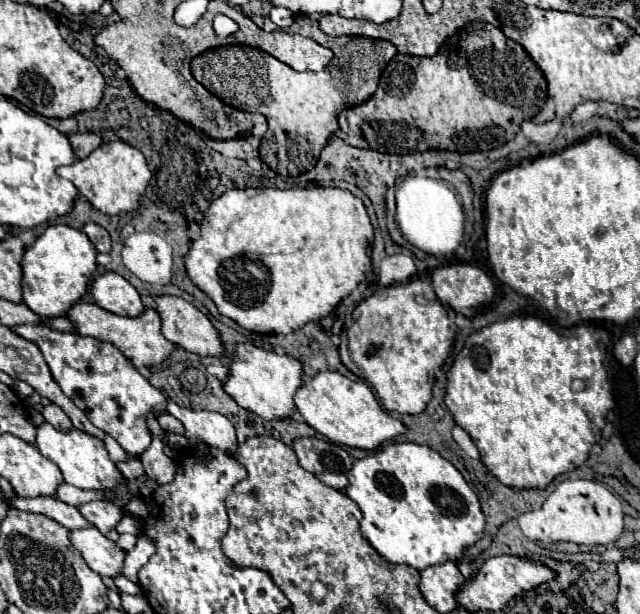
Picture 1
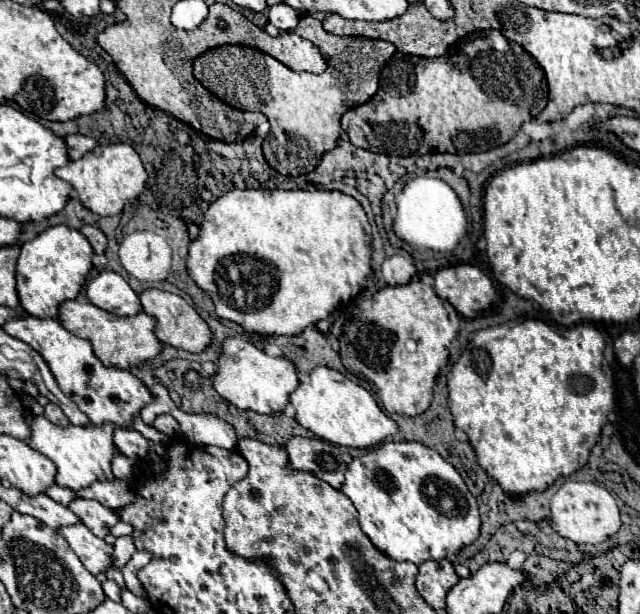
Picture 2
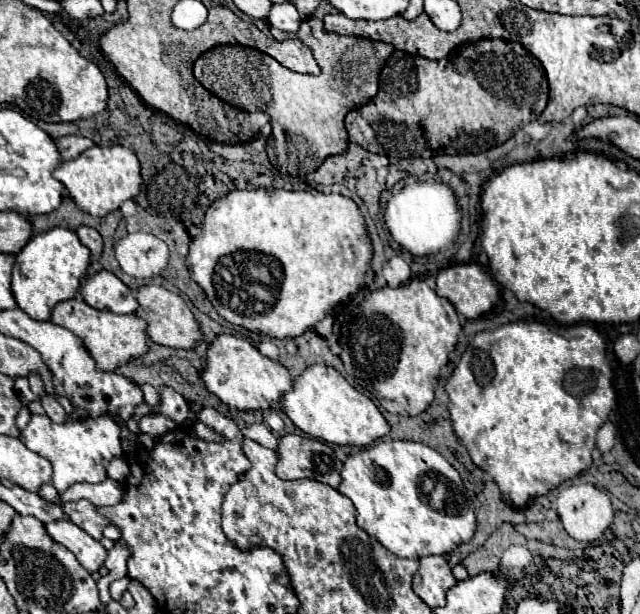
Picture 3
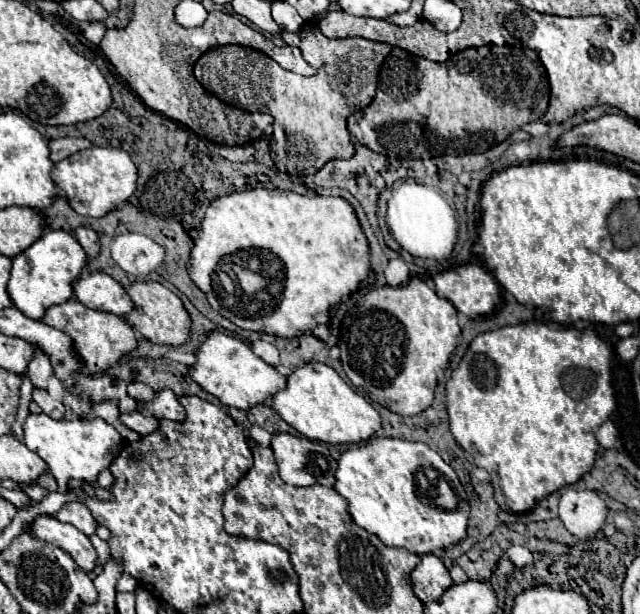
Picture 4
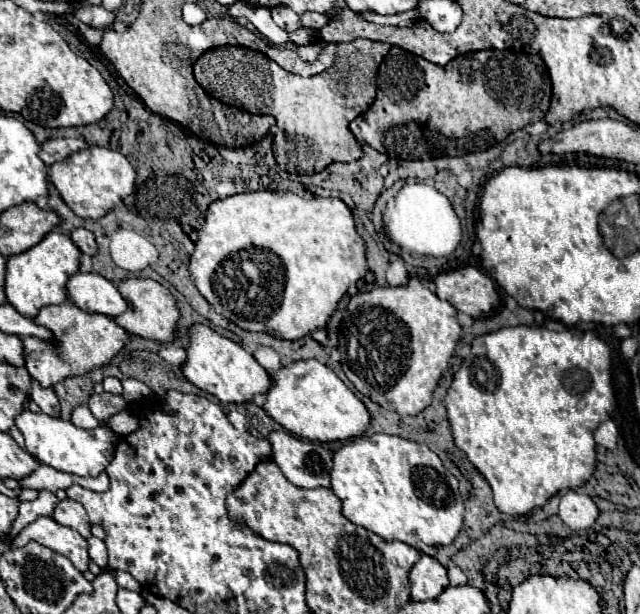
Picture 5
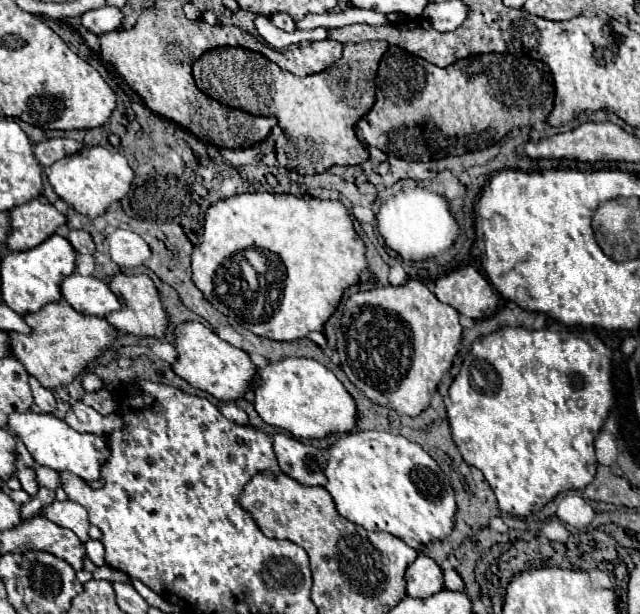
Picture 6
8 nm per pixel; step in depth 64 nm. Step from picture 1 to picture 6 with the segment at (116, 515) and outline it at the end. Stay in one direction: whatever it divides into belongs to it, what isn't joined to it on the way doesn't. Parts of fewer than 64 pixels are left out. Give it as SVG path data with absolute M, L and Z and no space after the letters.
M64 500L64 502L54 502L52 506L42 510L42 516L46 516L48 520L52 520L54 524L72 530L82 542L88 542L88 514L86 510L72 502L72 500Z

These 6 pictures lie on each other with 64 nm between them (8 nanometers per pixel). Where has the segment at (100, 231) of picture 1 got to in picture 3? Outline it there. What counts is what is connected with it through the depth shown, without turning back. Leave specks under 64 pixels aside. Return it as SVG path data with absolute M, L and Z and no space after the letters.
M80 226L80 228L76 230L76 234L78 234L78 238L90 248L92 256L94 256L94 258L100 258L102 248L104 248L104 240L102 240L102 236L100 236L94 228L90 228L90 226Z

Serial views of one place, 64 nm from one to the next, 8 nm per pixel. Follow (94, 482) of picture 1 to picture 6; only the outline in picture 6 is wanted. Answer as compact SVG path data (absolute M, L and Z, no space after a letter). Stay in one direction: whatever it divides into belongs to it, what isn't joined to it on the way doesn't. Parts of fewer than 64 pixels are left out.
M32 410L28 412L14 412L10 414L10 426L16 436L20 436L36 460L36 464L54 468L58 472L72 472L80 476L82 480L98 480L100 478L100 468L110 456L110 446L106 442L106 436L98 434L82 434L70 428L64 420L56 418L54 414L36 414Z

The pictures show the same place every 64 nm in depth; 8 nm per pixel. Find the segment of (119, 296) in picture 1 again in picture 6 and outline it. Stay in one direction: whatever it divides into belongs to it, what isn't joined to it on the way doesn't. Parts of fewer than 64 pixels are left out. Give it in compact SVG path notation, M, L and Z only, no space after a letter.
M78 272L70 274L62 282L62 298L74 310L88 316L106 318L108 314L122 308L118 296L104 280L98 280L94 276L82 276Z

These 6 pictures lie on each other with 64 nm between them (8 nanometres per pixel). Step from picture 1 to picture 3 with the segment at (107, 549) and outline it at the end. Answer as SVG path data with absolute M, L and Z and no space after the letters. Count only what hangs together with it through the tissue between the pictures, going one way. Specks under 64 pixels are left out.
M48 522L44 526L46 526L48 534L58 544L64 544L88 572L98 572L98 568L104 564L106 548L98 540L94 540L90 534L86 534L82 528L78 528L76 524Z

